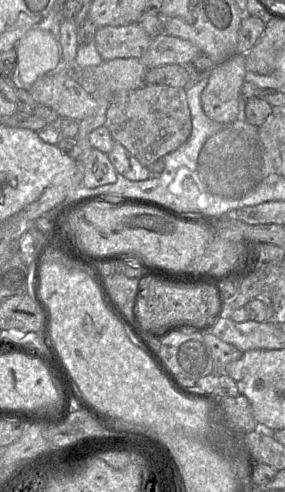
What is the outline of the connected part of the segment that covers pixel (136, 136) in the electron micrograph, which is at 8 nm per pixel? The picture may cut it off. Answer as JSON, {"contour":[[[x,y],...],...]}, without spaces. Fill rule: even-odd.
{"contour":[[[143,85],[114,95],[104,126],[114,142],[123,145],[141,164],[149,166],[184,144],[192,131],[192,120],[184,88]]]}

